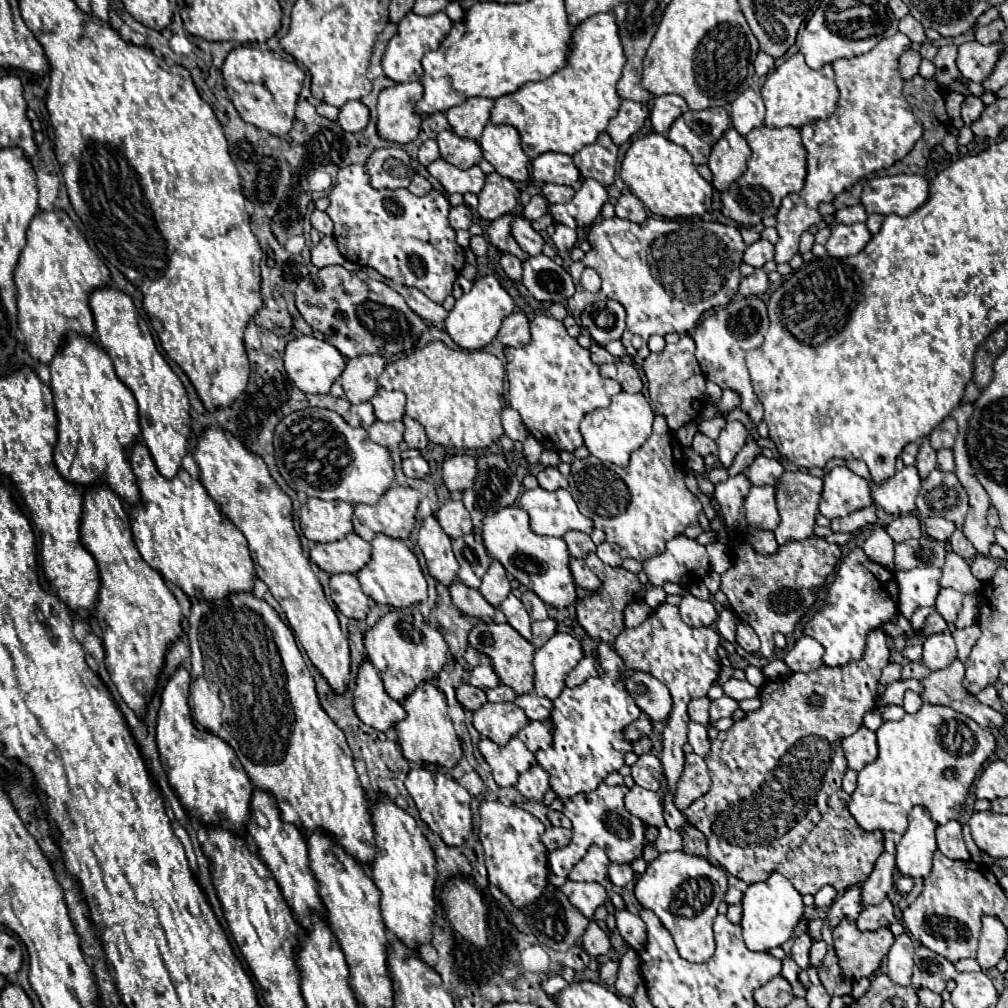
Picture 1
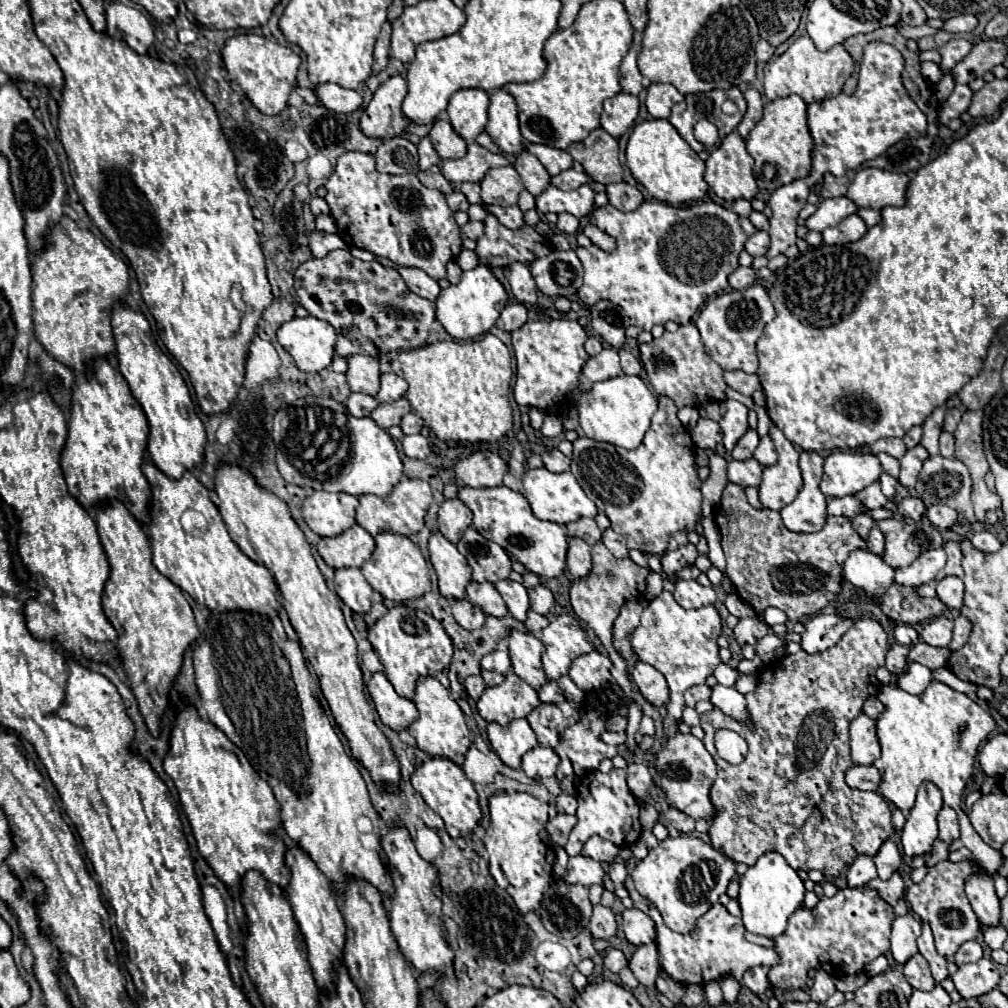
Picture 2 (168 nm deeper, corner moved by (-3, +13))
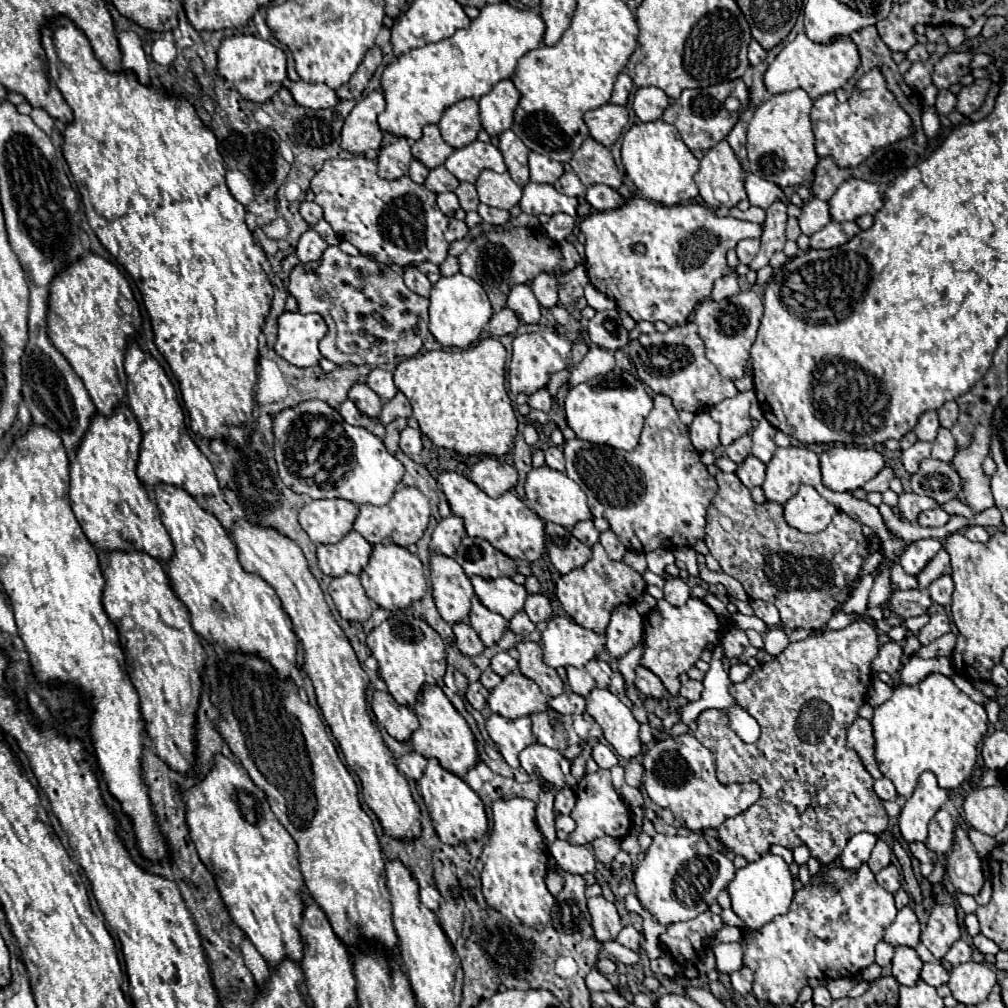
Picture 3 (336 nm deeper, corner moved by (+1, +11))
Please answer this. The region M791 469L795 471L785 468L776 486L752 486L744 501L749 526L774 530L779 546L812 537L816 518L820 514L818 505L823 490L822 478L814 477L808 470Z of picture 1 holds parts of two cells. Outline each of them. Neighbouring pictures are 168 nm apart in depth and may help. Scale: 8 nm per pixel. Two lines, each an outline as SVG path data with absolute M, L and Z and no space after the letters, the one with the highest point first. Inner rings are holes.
M785 468L783 475L776 484L776 503L781 522L774 530L774 534L779 546L812 537L816 518L820 514L818 505L823 490L822 478L814 477L808 470L791 469L795 471L789 471L789 468Z
M752 486L744 501L749 526L775 530L781 522L776 503L776 486Z

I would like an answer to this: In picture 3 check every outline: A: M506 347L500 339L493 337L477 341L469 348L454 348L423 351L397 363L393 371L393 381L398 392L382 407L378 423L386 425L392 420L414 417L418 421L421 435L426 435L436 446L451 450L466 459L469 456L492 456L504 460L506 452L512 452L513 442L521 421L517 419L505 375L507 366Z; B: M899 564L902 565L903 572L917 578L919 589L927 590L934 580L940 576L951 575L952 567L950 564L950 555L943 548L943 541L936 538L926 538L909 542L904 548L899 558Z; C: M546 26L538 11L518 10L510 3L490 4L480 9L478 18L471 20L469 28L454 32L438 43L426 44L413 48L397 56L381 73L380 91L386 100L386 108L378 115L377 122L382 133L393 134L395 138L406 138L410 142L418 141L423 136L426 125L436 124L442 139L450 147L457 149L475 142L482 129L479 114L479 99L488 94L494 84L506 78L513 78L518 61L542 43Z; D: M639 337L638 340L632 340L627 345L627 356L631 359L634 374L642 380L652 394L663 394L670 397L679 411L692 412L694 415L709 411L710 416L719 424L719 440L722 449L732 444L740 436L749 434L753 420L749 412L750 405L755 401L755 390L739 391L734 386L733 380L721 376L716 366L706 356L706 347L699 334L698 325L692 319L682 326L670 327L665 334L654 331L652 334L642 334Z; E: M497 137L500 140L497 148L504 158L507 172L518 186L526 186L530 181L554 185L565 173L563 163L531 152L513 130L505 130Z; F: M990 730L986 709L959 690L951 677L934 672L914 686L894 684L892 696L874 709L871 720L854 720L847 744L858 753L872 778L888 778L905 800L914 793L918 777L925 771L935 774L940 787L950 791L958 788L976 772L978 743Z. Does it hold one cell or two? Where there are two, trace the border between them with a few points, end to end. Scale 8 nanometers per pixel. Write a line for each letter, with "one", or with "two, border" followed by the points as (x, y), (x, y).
A: two, border (398, 391), (401, 391), (409, 402), (413, 416)
B: two, border (942, 547), (927, 562), (916, 576)
C: two, border (478, 101), (471, 97), (456, 101), (442, 113), (437, 124)
D: two, border (739, 391), (736, 395), (725, 397), (709, 411)
E: two, border (530, 151), (527, 154), (530, 180)
F: two, border (871, 720), (874, 757), (877, 767), (883, 776)

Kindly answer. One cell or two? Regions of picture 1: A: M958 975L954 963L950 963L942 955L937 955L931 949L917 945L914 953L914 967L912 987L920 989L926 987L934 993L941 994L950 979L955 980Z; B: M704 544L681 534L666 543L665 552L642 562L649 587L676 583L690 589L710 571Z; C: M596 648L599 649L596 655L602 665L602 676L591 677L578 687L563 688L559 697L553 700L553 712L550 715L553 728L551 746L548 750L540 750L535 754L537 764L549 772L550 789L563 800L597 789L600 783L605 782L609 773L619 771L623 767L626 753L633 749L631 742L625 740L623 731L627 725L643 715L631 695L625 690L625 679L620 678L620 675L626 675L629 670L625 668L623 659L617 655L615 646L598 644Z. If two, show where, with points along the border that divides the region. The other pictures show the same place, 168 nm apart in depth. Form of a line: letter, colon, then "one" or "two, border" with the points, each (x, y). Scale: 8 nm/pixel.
A: one
B: one
C: one

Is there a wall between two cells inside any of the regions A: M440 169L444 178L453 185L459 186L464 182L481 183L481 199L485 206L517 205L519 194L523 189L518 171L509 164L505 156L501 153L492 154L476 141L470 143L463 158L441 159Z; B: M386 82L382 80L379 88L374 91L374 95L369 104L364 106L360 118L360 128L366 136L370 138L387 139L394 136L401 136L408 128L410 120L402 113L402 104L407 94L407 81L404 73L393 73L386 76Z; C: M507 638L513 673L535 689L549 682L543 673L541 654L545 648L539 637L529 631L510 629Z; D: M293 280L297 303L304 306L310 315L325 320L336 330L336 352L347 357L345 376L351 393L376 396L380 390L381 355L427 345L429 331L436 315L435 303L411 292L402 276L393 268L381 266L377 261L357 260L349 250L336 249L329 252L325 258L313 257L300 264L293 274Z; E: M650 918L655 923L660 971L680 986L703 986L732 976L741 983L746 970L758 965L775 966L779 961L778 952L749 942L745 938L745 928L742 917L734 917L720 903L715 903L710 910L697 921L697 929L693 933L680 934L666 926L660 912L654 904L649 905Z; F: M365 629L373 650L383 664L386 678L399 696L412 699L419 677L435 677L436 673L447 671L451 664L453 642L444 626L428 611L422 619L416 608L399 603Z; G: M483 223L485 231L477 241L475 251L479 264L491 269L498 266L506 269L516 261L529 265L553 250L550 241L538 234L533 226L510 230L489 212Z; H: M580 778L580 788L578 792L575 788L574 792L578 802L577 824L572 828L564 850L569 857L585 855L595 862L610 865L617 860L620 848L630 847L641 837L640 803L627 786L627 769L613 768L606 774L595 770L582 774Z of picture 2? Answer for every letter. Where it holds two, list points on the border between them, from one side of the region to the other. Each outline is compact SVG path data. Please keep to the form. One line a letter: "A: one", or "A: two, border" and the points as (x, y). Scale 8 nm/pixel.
A: two, border (508, 164), (493, 167), (483, 177), (481, 182)
B: one
C: one
D: two, border (347, 357), (357, 352), (378, 357)
E: one
F: one
G: one
H: two, border (619, 848), (609, 839), (594, 834), (581, 848), (581, 854)

